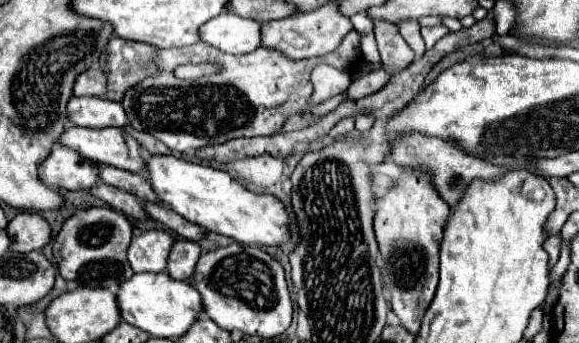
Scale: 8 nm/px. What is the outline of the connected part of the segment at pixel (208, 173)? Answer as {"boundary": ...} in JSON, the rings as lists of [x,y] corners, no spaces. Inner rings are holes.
{"boundary":[[[151,154],[147,160],[145,180],[153,186],[161,204],[167,204],[177,214],[209,232],[235,238],[243,244],[279,246],[281,242],[289,240],[289,218],[285,206],[275,196],[245,190],[223,170],[175,156]]]}

